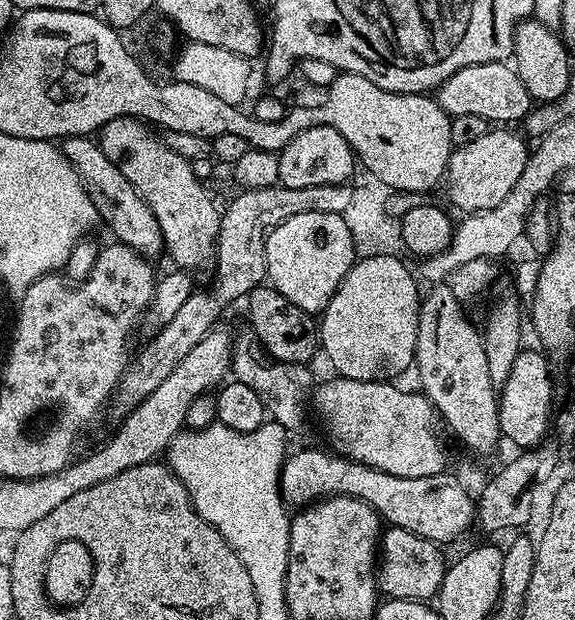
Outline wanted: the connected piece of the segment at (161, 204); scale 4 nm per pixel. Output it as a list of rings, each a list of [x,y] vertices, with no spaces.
[[[127,117],[113,119],[99,130],[99,145],[103,156],[131,180],[131,188],[155,212],[164,253],[176,269],[196,272],[200,266],[214,261],[221,223],[221,210],[205,191],[206,183],[196,178],[191,161],[173,152],[160,137],[152,134],[144,121]]]

